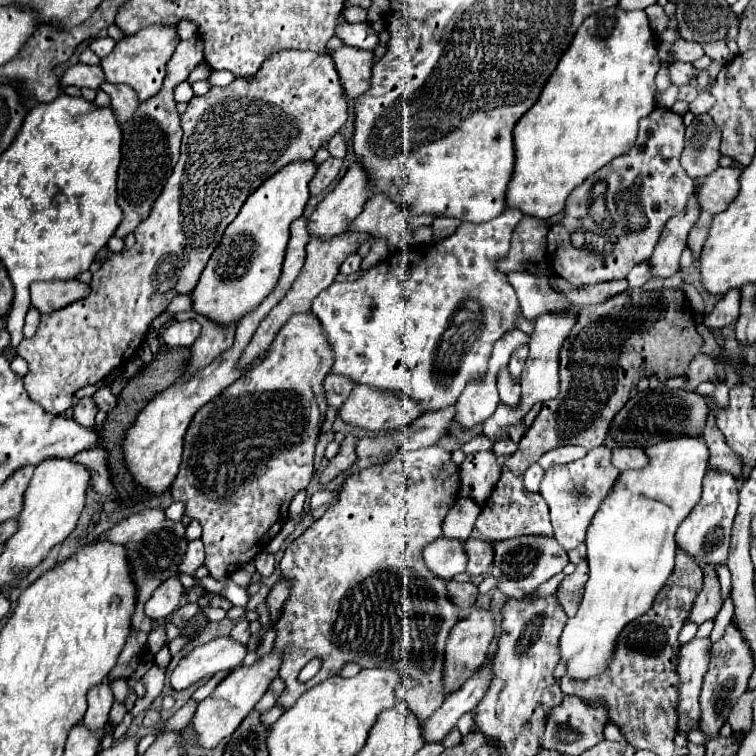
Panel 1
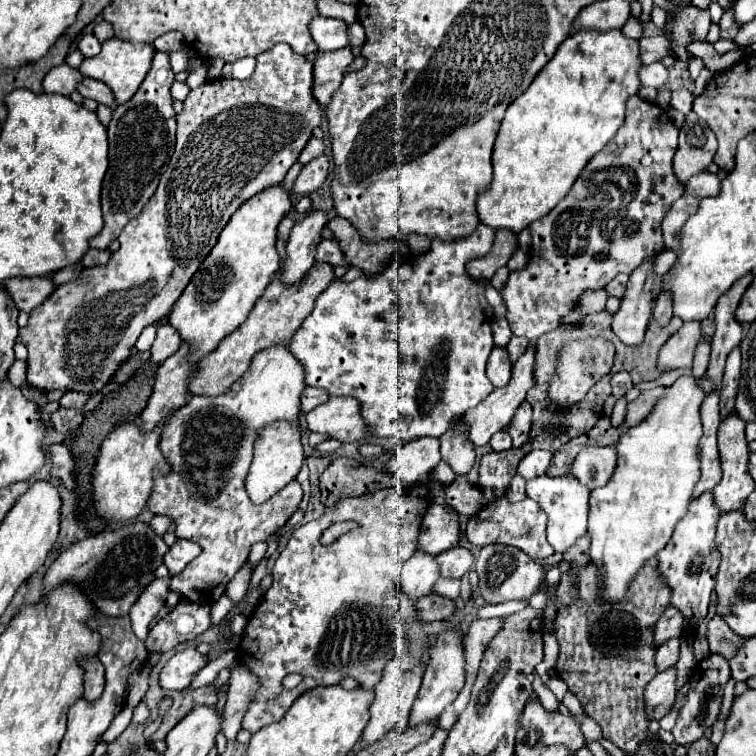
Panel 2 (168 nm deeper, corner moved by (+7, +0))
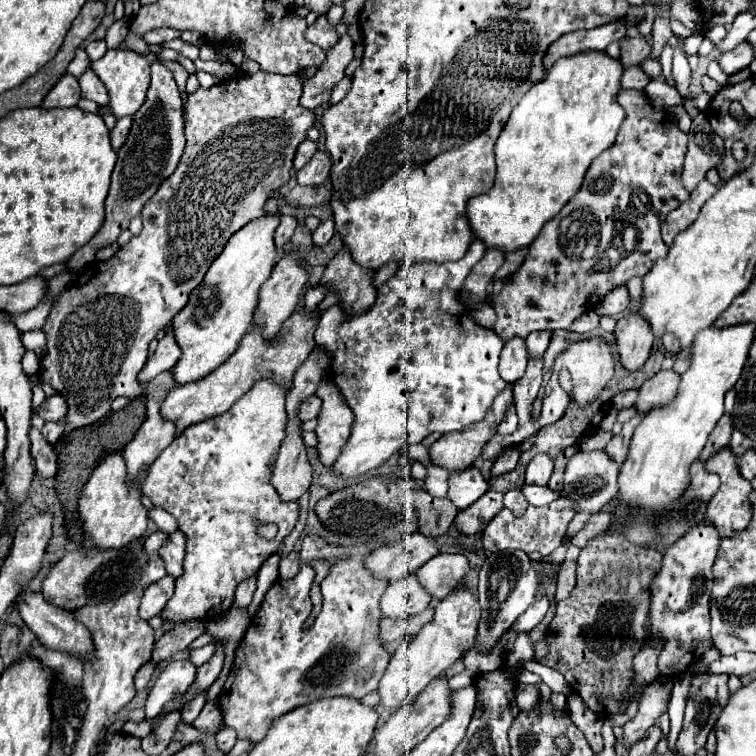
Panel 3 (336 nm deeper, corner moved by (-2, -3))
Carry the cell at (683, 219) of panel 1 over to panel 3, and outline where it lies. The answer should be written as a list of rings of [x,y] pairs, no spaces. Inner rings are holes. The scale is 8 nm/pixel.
[[[629,312],[617,322],[615,338],[619,344],[621,364],[627,370],[639,370],[645,364],[655,340],[655,336],[651,336],[651,326],[643,316],[639,316],[639,312]]]

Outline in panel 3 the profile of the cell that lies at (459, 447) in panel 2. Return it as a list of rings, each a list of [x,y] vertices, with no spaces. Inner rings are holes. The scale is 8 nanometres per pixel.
[[[475,466],[465,468],[463,472],[453,472],[449,476],[449,494],[447,496],[449,500],[453,500],[453,504],[459,510],[465,510],[467,506],[471,506],[479,496],[485,494],[485,490],[487,490],[487,480]]]

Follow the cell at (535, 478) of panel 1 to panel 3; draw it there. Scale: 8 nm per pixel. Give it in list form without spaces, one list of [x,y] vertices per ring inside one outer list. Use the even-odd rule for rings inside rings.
[[[511,488],[505,494],[505,508],[509,508],[513,514],[523,514],[527,510],[527,498],[523,496],[521,488]]]

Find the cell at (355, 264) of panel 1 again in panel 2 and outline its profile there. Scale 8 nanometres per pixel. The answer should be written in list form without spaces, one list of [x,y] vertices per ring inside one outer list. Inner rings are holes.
[[[322,239],[316,249],[316,261],[318,263],[330,263],[330,265],[346,265],[346,259],[342,259],[342,251],[338,249],[338,243],[334,239]]]

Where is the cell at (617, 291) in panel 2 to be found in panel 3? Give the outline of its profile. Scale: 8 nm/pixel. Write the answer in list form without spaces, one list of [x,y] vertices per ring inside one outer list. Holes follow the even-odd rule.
[[[627,286],[623,288],[615,288],[615,292],[609,292],[601,304],[597,306],[597,314],[609,314],[609,316],[615,316],[615,314],[621,314],[625,312],[627,308],[631,306],[631,298],[629,298],[629,290]]]

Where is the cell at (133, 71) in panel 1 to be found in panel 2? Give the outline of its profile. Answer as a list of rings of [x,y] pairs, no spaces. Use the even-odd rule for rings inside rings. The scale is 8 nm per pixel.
[[[114,37],[114,39],[108,39],[108,41],[102,43],[100,55],[84,59],[84,63],[80,65],[80,73],[84,77],[104,81],[112,89],[112,93],[116,97],[116,103],[122,105],[128,99],[132,99],[132,95],[138,91],[140,83],[144,81],[144,77],[146,77],[146,73],[150,69],[154,53],[156,53],[154,47],[148,45],[148,43],[126,43],[126,41]]]

